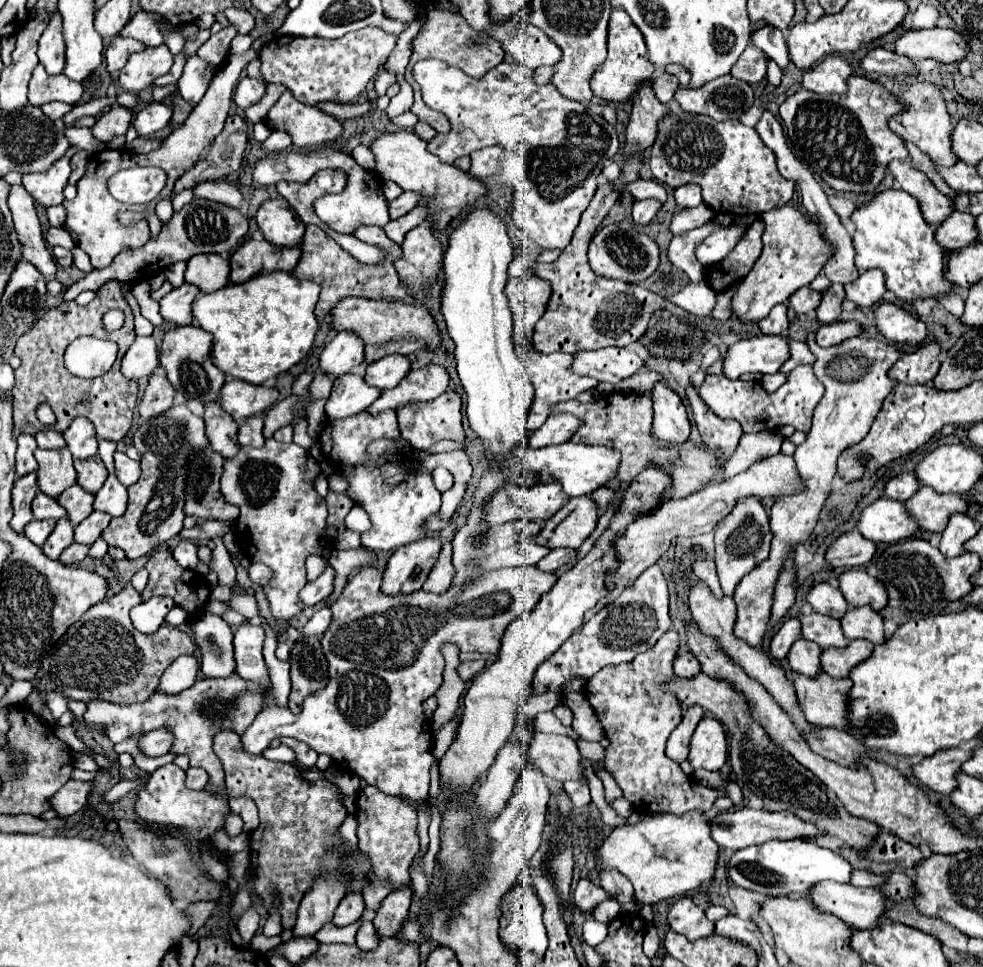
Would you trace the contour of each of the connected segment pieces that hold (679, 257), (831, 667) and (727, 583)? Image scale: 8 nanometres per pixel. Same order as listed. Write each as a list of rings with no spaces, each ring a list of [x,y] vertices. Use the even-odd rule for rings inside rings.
[[[711,218],[705,226],[697,228],[697,230],[691,230],[683,236],[675,236],[671,240],[671,246],[669,246],[669,260],[681,268],[691,282],[701,282],[705,280],[705,268],[698,262],[695,256],[695,246],[707,238],[713,230],[719,230],[723,228],[721,224],[715,222],[715,218]]]
[[[851,640],[845,648],[829,648],[821,654],[821,670],[833,678],[845,678],[853,666],[871,656],[869,640]]]
[[[757,496],[739,500],[733,512],[725,516],[725,520],[721,520],[721,524],[717,524],[715,528],[715,564],[723,594],[733,596],[737,582],[769,556],[769,542],[771,542],[769,516],[765,514],[761,500],[757,500]]]

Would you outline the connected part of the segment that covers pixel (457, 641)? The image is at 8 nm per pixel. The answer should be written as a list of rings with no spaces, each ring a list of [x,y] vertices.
[[[375,566],[361,568],[349,578],[341,598],[331,606],[333,620],[321,638],[325,660],[329,664],[329,684],[323,690],[311,694],[303,702],[303,710],[299,714],[279,706],[261,710],[253,724],[241,734],[241,744],[245,752],[262,755],[267,748],[281,744],[279,739],[273,738],[291,736],[309,744],[319,754],[329,754],[337,768],[349,774],[357,774],[369,786],[375,786],[385,794],[401,796],[409,802],[421,804],[429,796],[429,766],[433,762],[431,722],[425,718],[421,704],[441,686],[445,668],[441,646],[449,642],[455,644],[461,652],[497,654],[505,628],[523,612],[533,610],[539,598],[553,588],[557,576],[541,572],[533,566],[503,568],[487,572],[477,580],[469,580],[469,584],[451,586],[443,594],[417,590],[411,596],[385,596],[381,592],[381,580],[383,572]]]

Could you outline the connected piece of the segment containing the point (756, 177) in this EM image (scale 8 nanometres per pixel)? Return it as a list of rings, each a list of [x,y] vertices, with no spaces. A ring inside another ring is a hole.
[[[679,108],[659,120],[649,164],[657,182],[669,188],[679,188],[687,182],[699,184],[703,200],[713,212],[729,212],[733,216],[763,214],[785,206],[795,192],[795,182],[779,174],[773,150],[765,146],[755,128],[739,120],[717,122],[711,116],[689,114]]]

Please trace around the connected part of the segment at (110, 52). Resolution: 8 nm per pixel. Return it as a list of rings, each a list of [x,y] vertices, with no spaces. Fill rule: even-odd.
[[[115,36],[115,38],[111,40],[111,44],[109,44],[107,52],[105,52],[107,70],[109,70],[111,74],[119,72],[119,70],[125,66],[125,62],[127,62],[129,54],[139,52],[139,50],[143,50],[143,48],[145,48],[145,46],[143,46],[139,40],[123,38],[123,36]]]

